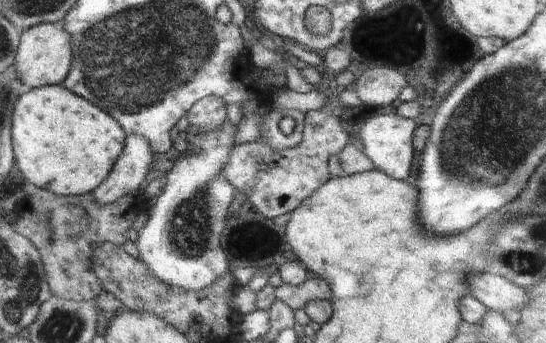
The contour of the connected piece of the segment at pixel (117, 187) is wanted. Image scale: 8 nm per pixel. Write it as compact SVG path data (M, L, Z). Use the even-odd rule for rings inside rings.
M136 134L127 136L125 146L115 161L108 177L91 191L91 198L98 206L109 206L120 198L138 191L147 177L149 164L154 161L148 142Z

